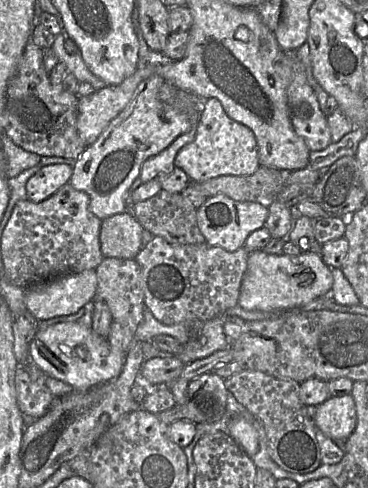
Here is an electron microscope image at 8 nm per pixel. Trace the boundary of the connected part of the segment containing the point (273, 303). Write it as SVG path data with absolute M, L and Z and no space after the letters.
M262 250L249 253L238 305L245 310L286 311L301 309L326 295L333 287L331 269L316 252L302 252L298 256L272 255Z

